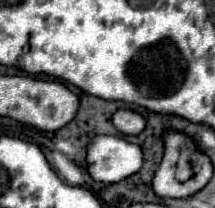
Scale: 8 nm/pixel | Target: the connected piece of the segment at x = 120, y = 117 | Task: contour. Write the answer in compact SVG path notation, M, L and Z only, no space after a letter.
M126 108L116 110L112 120L114 120L116 130L122 134L140 134L146 128L146 118L140 116L138 112L126 110Z

